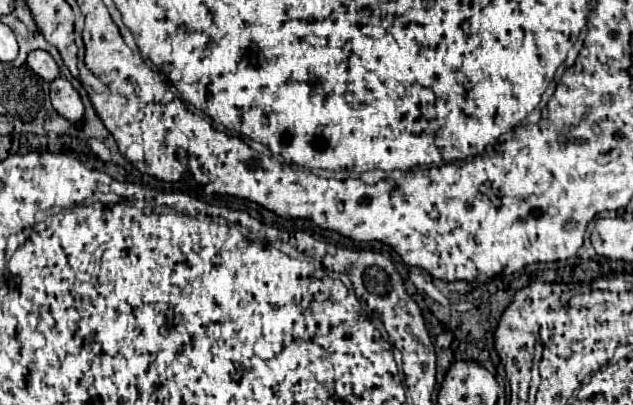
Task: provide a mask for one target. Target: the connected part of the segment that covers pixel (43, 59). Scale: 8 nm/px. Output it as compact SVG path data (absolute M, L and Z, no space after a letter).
M33 50L31 54L29 54L29 58L27 58L27 64L29 64L29 68L35 72L35 74L39 74L43 80L47 80L47 82L51 82L51 80L55 80L57 76L59 76L59 66L57 66L57 62L51 58L51 54L49 52L45 52L45 50Z

